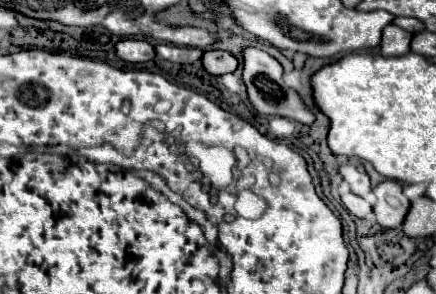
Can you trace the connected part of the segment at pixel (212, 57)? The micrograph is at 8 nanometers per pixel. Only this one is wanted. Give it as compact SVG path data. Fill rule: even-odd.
M208 50L208 52L204 52L202 64L210 74L216 74L216 76L234 72L238 68L238 60L234 58L234 54L224 52L224 50Z

